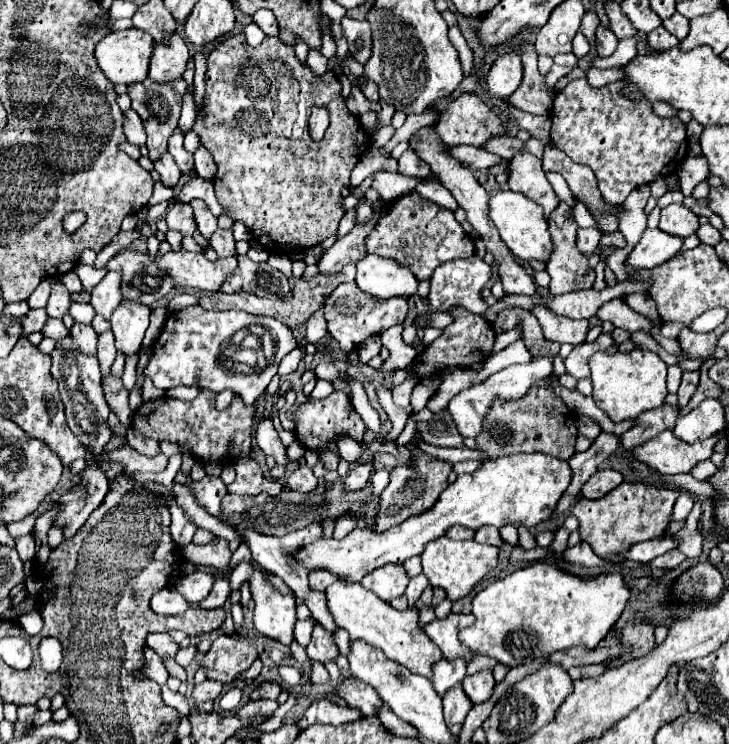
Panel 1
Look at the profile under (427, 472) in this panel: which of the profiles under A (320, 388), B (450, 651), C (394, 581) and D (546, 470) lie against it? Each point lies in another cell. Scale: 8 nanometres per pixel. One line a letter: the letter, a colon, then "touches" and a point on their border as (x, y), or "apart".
A: apart
B: apart
C: apart
D: touches (411, 516)

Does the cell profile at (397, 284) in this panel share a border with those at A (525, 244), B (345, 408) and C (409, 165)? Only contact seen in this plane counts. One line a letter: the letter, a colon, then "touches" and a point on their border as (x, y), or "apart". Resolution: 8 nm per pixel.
A: apart
B: apart
C: apart

